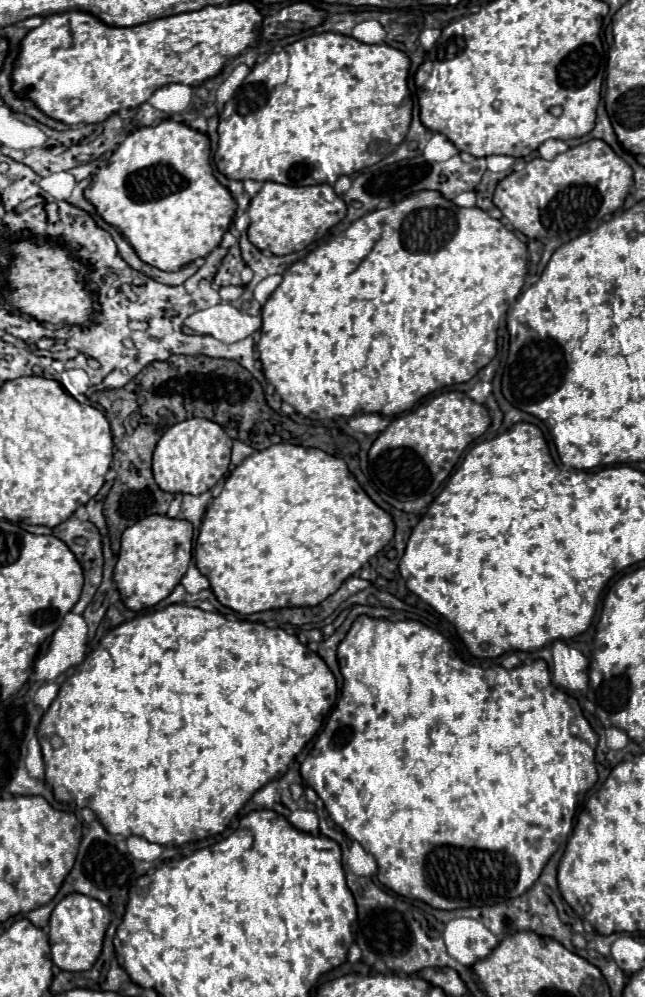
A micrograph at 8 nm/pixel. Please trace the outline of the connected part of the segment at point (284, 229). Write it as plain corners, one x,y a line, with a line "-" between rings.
264,182
262,190
250,200
248,216
250,242
260,250
284,256
290,252
304,250
312,242
320,240
336,222
346,216
346,204
328,184
286,186
278,182

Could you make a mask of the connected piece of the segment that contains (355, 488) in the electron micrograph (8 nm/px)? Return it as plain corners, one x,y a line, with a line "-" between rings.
274,444
248,456
226,478
224,490
204,514
194,560
196,568
210,580
210,588
220,604
240,614
254,614
272,608
320,604
378,554
392,536
392,516
368,498
342,458
318,448

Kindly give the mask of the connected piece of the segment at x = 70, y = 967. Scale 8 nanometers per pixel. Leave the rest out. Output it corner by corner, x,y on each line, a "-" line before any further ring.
68,894
64,896
56,908
50,914
50,948
52,948
52,960
60,970
68,972
82,972
90,970
100,956
104,932
110,924
110,910
98,902
96,898
84,896
84,894

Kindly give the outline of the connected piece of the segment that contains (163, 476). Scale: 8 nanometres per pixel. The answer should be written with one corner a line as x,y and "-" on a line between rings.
190,418
178,422
164,432
154,450
154,480
164,492
172,494
208,492
226,474
230,464
231,448
232,438
216,422
210,422
206,418

